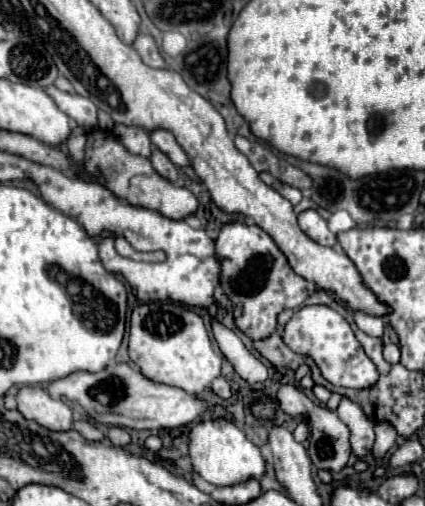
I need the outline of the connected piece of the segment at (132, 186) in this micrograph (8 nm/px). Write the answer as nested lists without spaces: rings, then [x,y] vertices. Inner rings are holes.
[[[109,131],[89,133],[85,147],[85,173],[93,175],[97,183],[113,191],[115,197],[125,199],[129,205],[157,211],[169,219],[185,219],[193,215],[199,207],[199,201],[191,191],[185,191],[185,187],[171,185],[171,181],[167,181],[153,169],[149,159],[127,153],[127,149],[123,149],[123,145],[119,145],[119,141],[115,141],[113,133]]]

